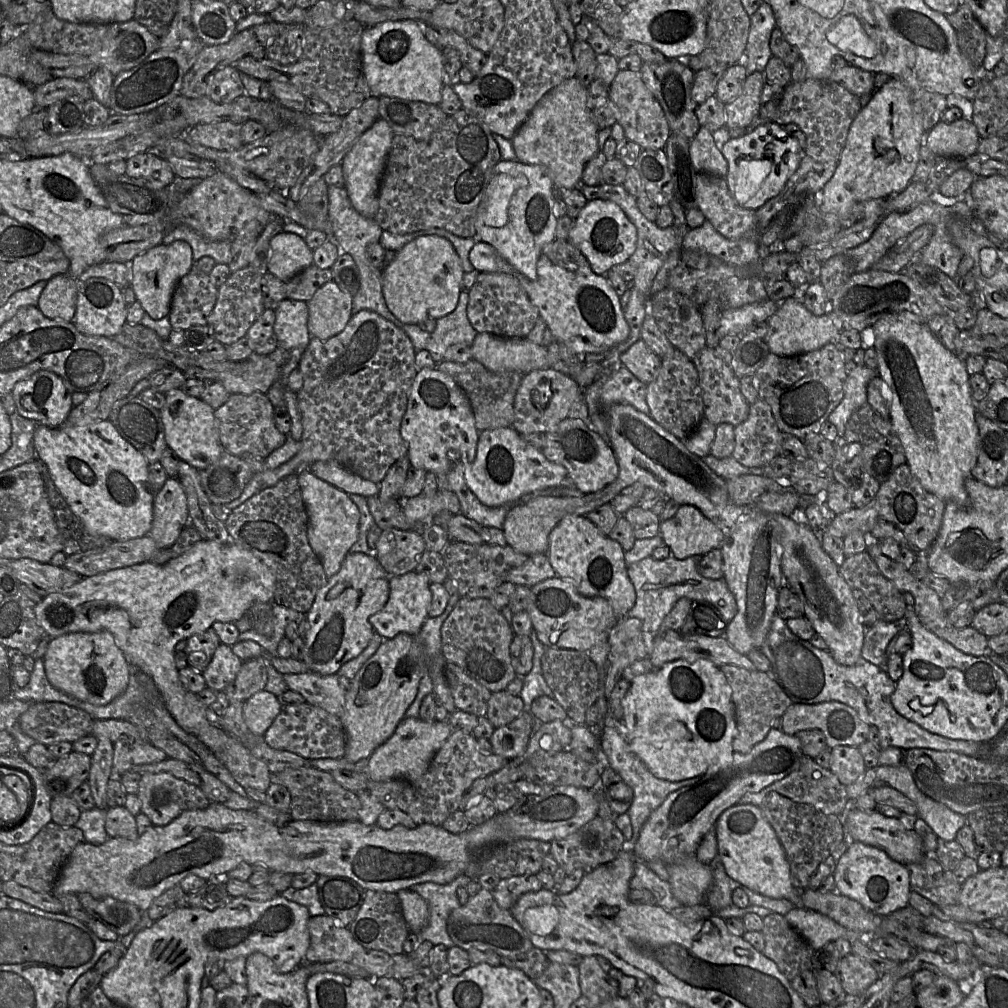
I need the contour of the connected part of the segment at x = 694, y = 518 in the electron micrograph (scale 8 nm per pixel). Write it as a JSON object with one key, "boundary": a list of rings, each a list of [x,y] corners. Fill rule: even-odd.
{"boundary":[[[690,504],[680,505],[672,518],[661,522],[659,535],[670,548],[671,555],[677,559],[703,556],[712,549],[721,549],[721,544],[725,540],[723,531],[697,507]]]}

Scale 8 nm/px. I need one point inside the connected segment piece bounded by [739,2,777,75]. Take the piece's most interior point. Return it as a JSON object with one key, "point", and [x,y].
{"point":[757,53]}

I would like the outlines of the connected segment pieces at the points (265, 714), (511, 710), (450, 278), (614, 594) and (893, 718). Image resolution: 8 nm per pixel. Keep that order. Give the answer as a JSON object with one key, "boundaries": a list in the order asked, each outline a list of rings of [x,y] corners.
{"boundaries":[[[[259,691],[243,703],[244,721],[252,733],[264,736],[282,707],[276,695]]],[[[506,690],[494,692],[488,701],[486,718],[497,729],[515,720],[523,709],[520,696],[511,695]]],[[[428,235],[405,244],[389,266],[382,270],[382,291],[388,309],[402,323],[418,325],[428,319],[439,319],[453,312],[462,291],[464,275],[461,259],[446,238]]],[[[566,515],[549,535],[547,557],[557,576],[572,582],[584,596],[607,599],[618,619],[628,616],[636,602],[624,555],[622,546],[602,534],[586,516]]],[[[775,614],[770,631],[760,650],[771,663],[770,676],[779,684],[793,704],[815,705],[837,701],[856,710],[861,720],[879,730],[879,748],[889,747],[904,750],[925,748],[936,751],[957,752],[966,756],[989,758],[990,744],[978,744],[964,740],[952,740],[928,732],[915,722],[899,714],[891,703],[896,682],[887,672],[874,664],[860,659],[853,666],[838,664],[829,651],[813,646],[793,634],[786,620]]]]}

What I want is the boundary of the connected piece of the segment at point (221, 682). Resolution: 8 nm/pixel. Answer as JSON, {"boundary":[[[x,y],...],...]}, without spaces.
{"boundary":[[[221,643],[201,674],[207,687],[215,692],[224,692],[224,689],[236,678],[242,664],[243,661],[233,653],[231,647]]]}

